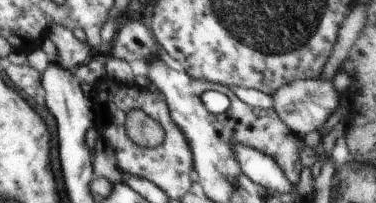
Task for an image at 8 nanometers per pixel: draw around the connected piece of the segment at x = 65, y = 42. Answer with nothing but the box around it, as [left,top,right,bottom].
[49,24,91,70]

